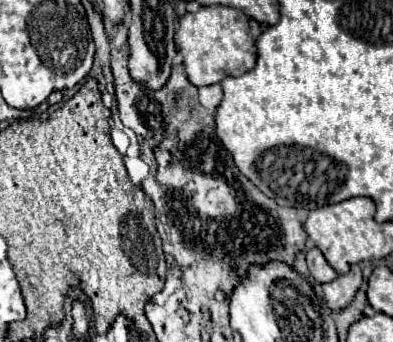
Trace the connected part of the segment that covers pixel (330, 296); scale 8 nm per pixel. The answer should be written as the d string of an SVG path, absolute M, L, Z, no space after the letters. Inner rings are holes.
M353 265L349 273L339 275L335 281L321 285L325 299L327 299L327 307L331 311L341 311L345 307L351 305L351 301L355 299L357 291L361 289L363 277L361 277L361 267Z

